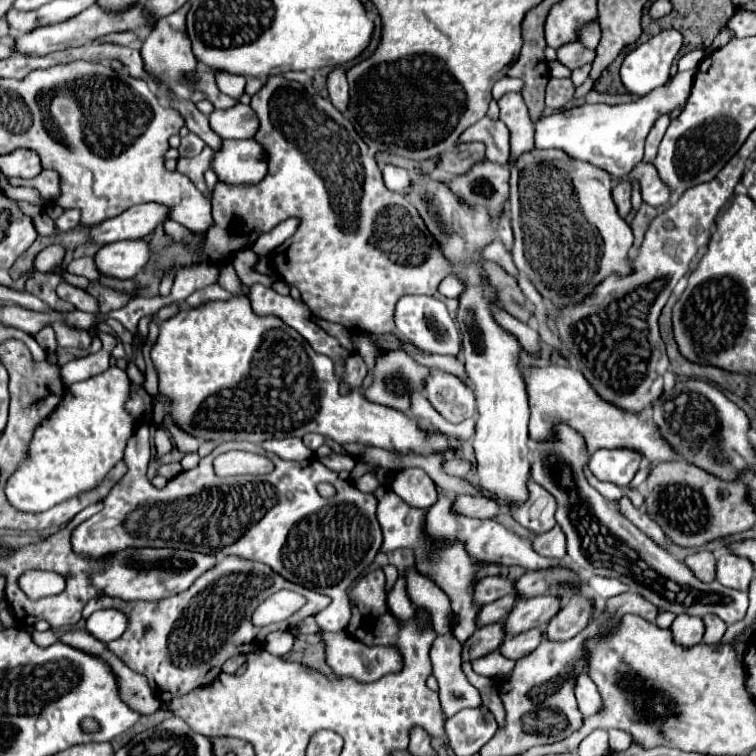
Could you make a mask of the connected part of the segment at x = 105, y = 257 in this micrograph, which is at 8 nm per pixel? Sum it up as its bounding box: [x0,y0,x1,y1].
[94,239,150,279]

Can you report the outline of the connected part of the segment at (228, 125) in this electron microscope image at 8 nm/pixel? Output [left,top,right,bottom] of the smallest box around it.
[210,103,258,139]

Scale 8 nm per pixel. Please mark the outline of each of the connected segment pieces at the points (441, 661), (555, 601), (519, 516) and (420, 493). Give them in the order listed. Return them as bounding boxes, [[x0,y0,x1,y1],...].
[[430,633,482,717],[504,595,562,637],[508,481,556,533],[390,467,436,507]]

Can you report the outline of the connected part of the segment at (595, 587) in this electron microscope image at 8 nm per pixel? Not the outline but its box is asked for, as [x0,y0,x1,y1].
[584,577,630,599]

